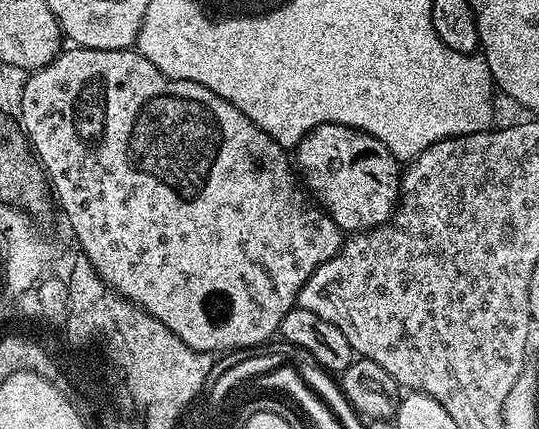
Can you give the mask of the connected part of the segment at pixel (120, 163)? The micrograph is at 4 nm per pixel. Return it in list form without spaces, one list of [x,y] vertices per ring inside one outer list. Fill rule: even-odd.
[[[75,45],[69,46],[69,48],[69,51],[68,48],[61,50],[56,60],[52,63],[47,63],[42,69],[38,69],[29,74],[28,80],[26,81],[26,89],[22,89],[22,109],[18,116],[18,123],[27,136],[27,140],[31,144],[31,149],[36,159],[43,168],[47,182],[54,192],[55,202],[56,199],[60,202],[60,207],[64,210],[64,215],[68,218],[68,223],[72,226],[72,231],[76,234],[76,239],[80,242],[81,249],[84,250],[83,258],[94,265],[96,272],[99,273],[102,279],[109,283],[119,295],[126,297],[131,303],[138,304],[142,309],[146,309],[146,313],[158,317],[158,321],[162,321],[168,329],[174,333],[178,333],[178,337],[182,337],[182,341],[186,341],[186,345],[190,345],[192,349],[209,353],[227,353],[237,349],[256,349],[261,345],[267,344],[269,340],[272,339],[270,338],[271,335],[275,336],[277,332],[279,332],[282,317],[286,317],[286,313],[290,313],[290,309],[297,306],[296,298],[302,289],[302,285],[306,285],[306,281],[316,272],[318,265],[330,261],[340,251],[342,232],[339,225],[331,219],[327,211],[317,206],[311,198],[308,198],[309,200],[304,199],[306,191],[298,182],[298,175],[294,170],[294,163],[290,158],[289,152],[285,150],[285,148],[280,147],[278,141],[274,141],[274,137],[270,137],[270,133],[258,129],[258,125],[254,125],[254,121],[250,121],[250,117],[246,117],[246,113],[234,109],[234,105],[230,105],[230,101],[218,97],[218,93],[206,89],[201,83],[166,77],[150,61],[146,61],[144,55],[141,55],[140,52],[135,49],[129,49],[127,51],[99,51],[98,49],[77,47]]]

